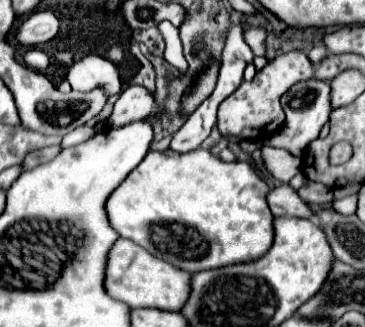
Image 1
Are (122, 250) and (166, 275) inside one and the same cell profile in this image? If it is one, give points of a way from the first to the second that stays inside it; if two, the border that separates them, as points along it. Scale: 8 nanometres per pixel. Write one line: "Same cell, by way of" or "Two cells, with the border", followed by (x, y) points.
Same cell, by way of (141, 253)

